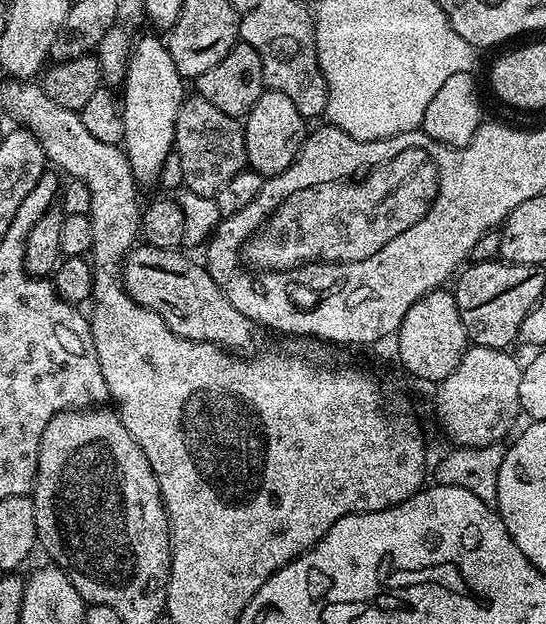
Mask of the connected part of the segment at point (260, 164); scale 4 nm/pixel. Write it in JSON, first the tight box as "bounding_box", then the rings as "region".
{"bounding_box":[244,90,308,177],"region":[[[263,90],[254,107],[245,115],[244,130],[246,132],[246,161],[249,170],[258,171],[263,177],[279,175],[297,157],[298,151],[308,134],[308,120],[296,109],[292,97],[284,97],[279,91]]]}

